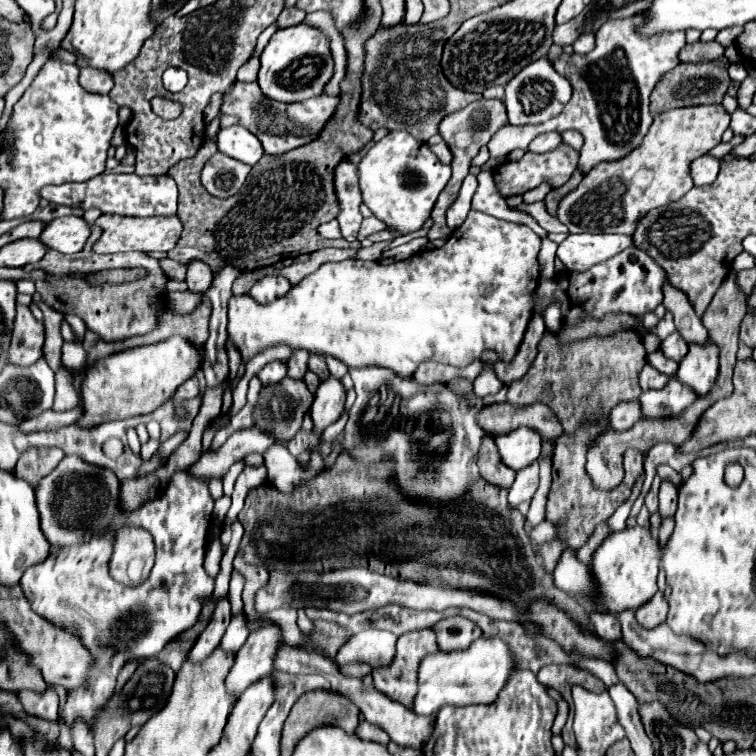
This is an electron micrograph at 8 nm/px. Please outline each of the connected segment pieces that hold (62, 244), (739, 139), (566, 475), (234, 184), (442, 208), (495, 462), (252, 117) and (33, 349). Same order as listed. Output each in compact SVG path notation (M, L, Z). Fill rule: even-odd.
M62 216L48 222L40 234L40 242L50 248L58 250L62 254L76 254L80 248L84 248L84 242L90 236L90 226L84 222L84 218L78 216Z
M740 134L740 136L734 136L730 142L720 142L716 148L712 148L710 150L710 154L712 156L716 156L716 158L724 158L728 152L732 152L738 144L742 144L744 142L744 136Z
M590 426L590 428L580 428L576 434L568 436L562 434L560 438L556 438L556 448L554 448L554 456L552 456L552 488L548 494L548 504L546 504L546 518L558 524L564 524L562 528L562 536L564 540L572 546L572 548L580 548L588 536L594 532L594 528L600 522L606 522L614 510L630 498L632 488L636 484L636 480L644 474L644 454L636 452L636 450L628 450L624 456L624 470L626 476L622 480L620 486L616 486L614 490L598 490L592 480L588 478L584 464L586 464L586 446L588 442L598 434L598 426Z
M216 152L202 170L202 184L212 196L228 198L242 188L248 172L248 164L240 164L238 160Z
M478 100L478 102L472 102L468 104L466 108L462 108L460 112L454 112L452 116L446 116L442 122L440 122L440 136L446 140L446 144L450 146L452 154L454 154L454 160L452 160L452 178L450 182L446 184L444 192L440 194L434 210L432 210L432 218L434 218L434 226L430 228L428 232L428 238L430 240L436 240L436 238L450 238L452 230L446 226L446 210L454 204L454 200L458 198L458 192L462 188L462 182L464 178L468 176L470 172L470 162L472 158L478 154L478 150L482 146L486 146L490 142L490 138L504 126L508 124L506 120L506 108L500 100Z
M490 436L482 438L478 468L480 468L480 476L488 484L494 484L494 486L500 486L500 488L510 488L514 478L516 478L514 470L504 468L504 464L500 464L500 454L496 452L496 444Z
M236 82L232 92L224 94L220 126L226 128L232 124L242 124L262 142L266 154L284 154L290 152L294 144L308 144L310 140L314 140L316 132L320 132L320 128L324 126L324 120L332 116L332 108L336 108L336 98L326 94L296 104L280 104L262 96L256 82Z
M16 306L16 324L12 340L12 356L8 362L28 366L42 356L44 346L44 326L38 322L28 306Z

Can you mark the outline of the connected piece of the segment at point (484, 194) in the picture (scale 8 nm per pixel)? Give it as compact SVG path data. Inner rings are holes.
M480 172L478 174L478 190L472 198L472 208L478 212L486 212L490 216L496 216L496 218L522 222L522 224L530 226L538 236L548 238L548 232L529 213L508 208L506 198L500 194L492 172Z

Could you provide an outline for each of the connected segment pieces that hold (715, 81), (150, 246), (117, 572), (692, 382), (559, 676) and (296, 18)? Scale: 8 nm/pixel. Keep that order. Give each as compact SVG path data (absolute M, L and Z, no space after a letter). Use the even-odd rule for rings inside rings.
M726 58L706 62L706 64L678 64L670 70L658 84L650 96L650 114L658 116L660 112L682 108L682 106L700 106L700 104L720 104L728 90L728 66Z
M102 214L96 224L102 228L100 240L94 244L96 254L116 254L116 252L170 252L182 232L178 216L154 216L154 218L128 218L128 216L108 216Z
M124 526L114 540L114 556L110 576L124 586L138 586L148 578L154 566L154 540L144 528ZM124 562L124 568L122 568Z
M690 344L690 352L680 362L676 378L692 388L698 396L708 394L718 378L720 362L718 362L718 346L708 344Z
M548 664L542 666L538 672L538 680L546 684L558 684L558 686L570 686L570 684L584 684L584 688L592 692L604 692L606 686L590 672L580 670L570 664Z
M286 8L280 16L278 16L278 20L276 20L276 24L278 24L278 28L282 30L282 28L288 28L288 26L296 26L296 24L300 24L302 20L304 20L304 12L300 12L298 8Z

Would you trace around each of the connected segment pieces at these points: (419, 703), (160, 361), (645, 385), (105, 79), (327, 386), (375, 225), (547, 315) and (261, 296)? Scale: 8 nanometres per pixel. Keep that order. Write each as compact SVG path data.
M480 638L464 652L434 652L428 654L418 668L418 694L414 698L414 712L428 716L446 704L464 706L496 700L500 688L506 684L514 668L508 646L498 638Z
M172 336L158 344L128 348L104 360L96 360L96 364L86 370L82 380L84 416L76 424L98 426L102 422L154 412L160 404L172 398L172 392L176 392L184 380L192 378L196 370L200 370L202 358L202 346L182 336Z
M646 364L640 372L640 386L642 390L648 390L648 388L662 388L670 378L662 372L658 372L656 368L652 368L650 364Z
M92 68L80 70L80 84L84 84L84 88L88 88L88 92L96 92L96 94L110 94L110 90L114 86L112 76L108 76L106 72L96 72Z
M332 376L332 380L320 382L314 394L314 402L308 410L314 424L314 434L322 434L330 424L334 424L342 416L344 400L346 400L346 390L342 388L340 380Z
M372 214L372 216L364 218L362 228L360 228L360 234L358 234L358 240L364 240L366 236L370 236L370 234L374 234L374 232L380 232L380 230L386 230L386 226L384 226L384 222L380 222L380 220Z
M554 300L546 312L544 312L544 324L546 324L546 330L550 332L560 332L562 328L562 302L560 300Z
M264 276L264 278L260 278L260 280L252 286L250 294L252 294L254 300L258 300L260 304L268 304L268 302L272 302L276 296L284 296L284 292L288 292L288 286L290 286L290 282L288 282L288 278L284 278L284 276Z

